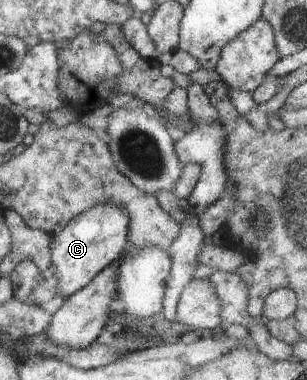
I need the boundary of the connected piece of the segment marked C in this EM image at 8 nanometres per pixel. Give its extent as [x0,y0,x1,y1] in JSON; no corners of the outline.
[50,204,130,298]

